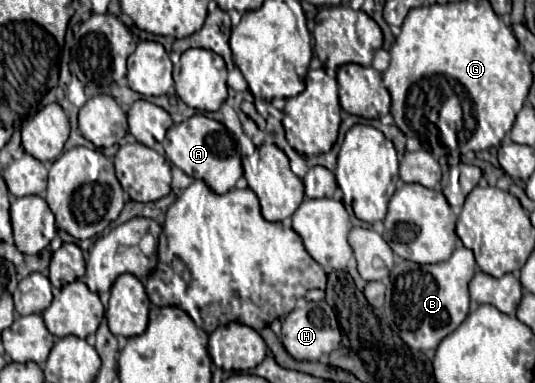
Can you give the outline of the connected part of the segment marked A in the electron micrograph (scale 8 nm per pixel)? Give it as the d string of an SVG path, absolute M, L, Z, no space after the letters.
M192 115L188 121L174 125L166 133L164 141L166 157L182 169L186 175L194 179L202 179L212 191L226 193L230 191L236 181L242 177L242 163L240 153L236 151L236 141L230 135L230 131L216 119L210 119L206 115Z

